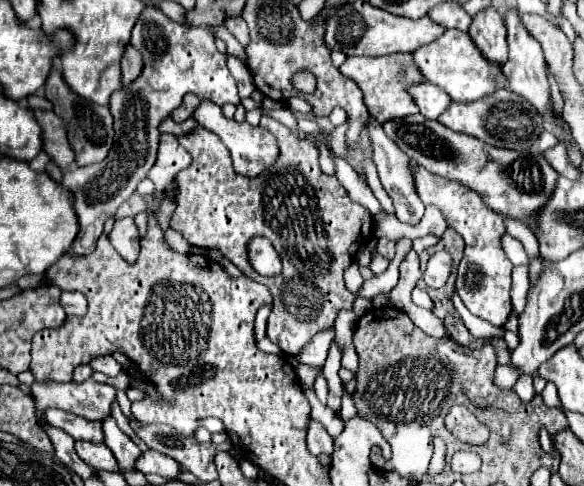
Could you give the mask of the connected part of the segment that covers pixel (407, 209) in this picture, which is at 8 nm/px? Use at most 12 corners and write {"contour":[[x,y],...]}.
{"contour":[[368,114],[374,164],[400,222],[416,224],[424,204],[408,156]]}

